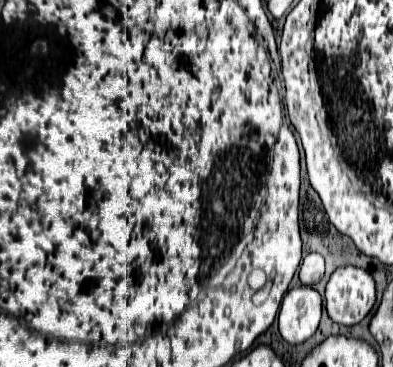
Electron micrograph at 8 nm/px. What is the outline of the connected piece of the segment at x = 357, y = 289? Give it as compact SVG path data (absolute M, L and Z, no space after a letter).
M344 266L338 268L326 286L328 316L344 326L362 322L376 304L376 284L370 272Z

